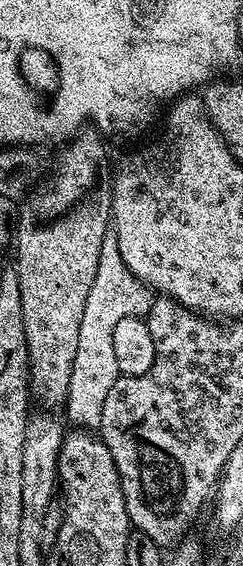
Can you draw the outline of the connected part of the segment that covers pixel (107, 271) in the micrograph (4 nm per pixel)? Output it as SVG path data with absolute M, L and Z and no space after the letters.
M110 232L103 236L103 248L99 248L99 269L95 272L95 281L91 283L91 292L87 292L87 308L83 308L83 324L79 324L79 348L75 352L75 360L71 368L71 384L67 388L67 396L63 403L64 417L77 428L100 427L103 416L103 404L107 400L107 392L115 384L117 378L122 377L119 362L116 359L115 343L112 339L113 329L124 317L137 317L148 315L153 303L154 295L144 282L127 268L127 260L123 260L123 252L119 250L117 235Z

